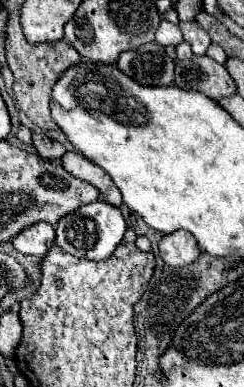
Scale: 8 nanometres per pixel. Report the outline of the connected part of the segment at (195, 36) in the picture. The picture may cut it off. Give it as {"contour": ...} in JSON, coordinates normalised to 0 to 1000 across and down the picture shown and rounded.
{"contour":[[[799,54],[742,59],[742,85],[750,85],[750,101],[783,116],[799,142],[840,142],[848,121],[865,116],[865,101],[857,101],[857,90],[832,80],[832,70],[816,59],[799,59]]]}

